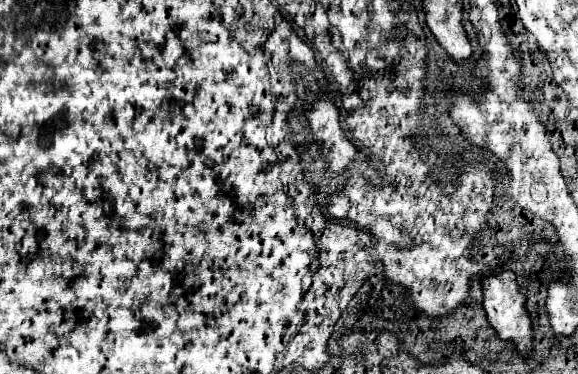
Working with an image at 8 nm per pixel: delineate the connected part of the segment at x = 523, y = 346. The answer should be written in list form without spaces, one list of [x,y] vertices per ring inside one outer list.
[[[504,270],[498,276],[488,276],[482,280],[482,290],[484,290],[484,310],[488,314],[488,322],[492,324],[492,328],[498,332],[498,336],[502,340],[514,340],[518,352],[528,354],[530,352],[530,342],[532,342],[532,324],[530,324],[530,316],[524,308],[524,296],[518,290],[516,284],[516,274],[512,270]]]

